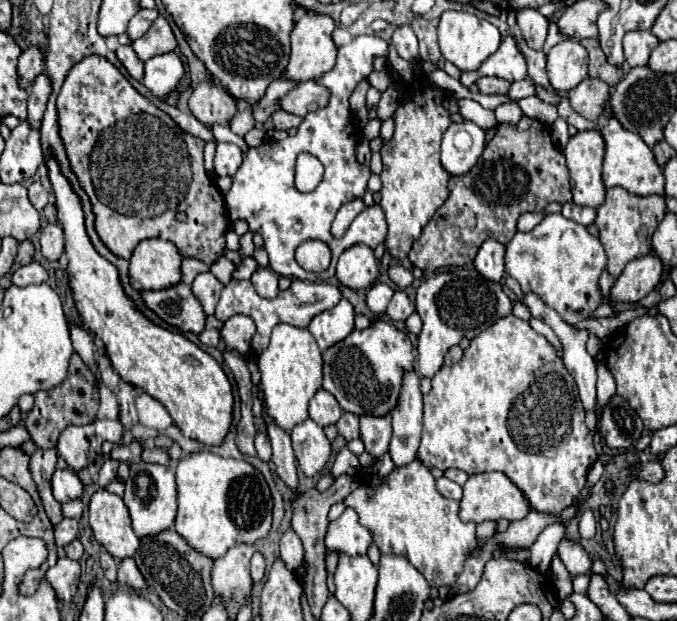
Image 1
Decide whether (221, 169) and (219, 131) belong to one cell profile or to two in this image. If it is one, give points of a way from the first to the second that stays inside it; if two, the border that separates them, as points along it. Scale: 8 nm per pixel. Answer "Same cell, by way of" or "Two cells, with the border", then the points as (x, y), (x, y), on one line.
Two cells, with the border (217, 143), (236, 144), (241, 149), (242, 155), (244, 157)

